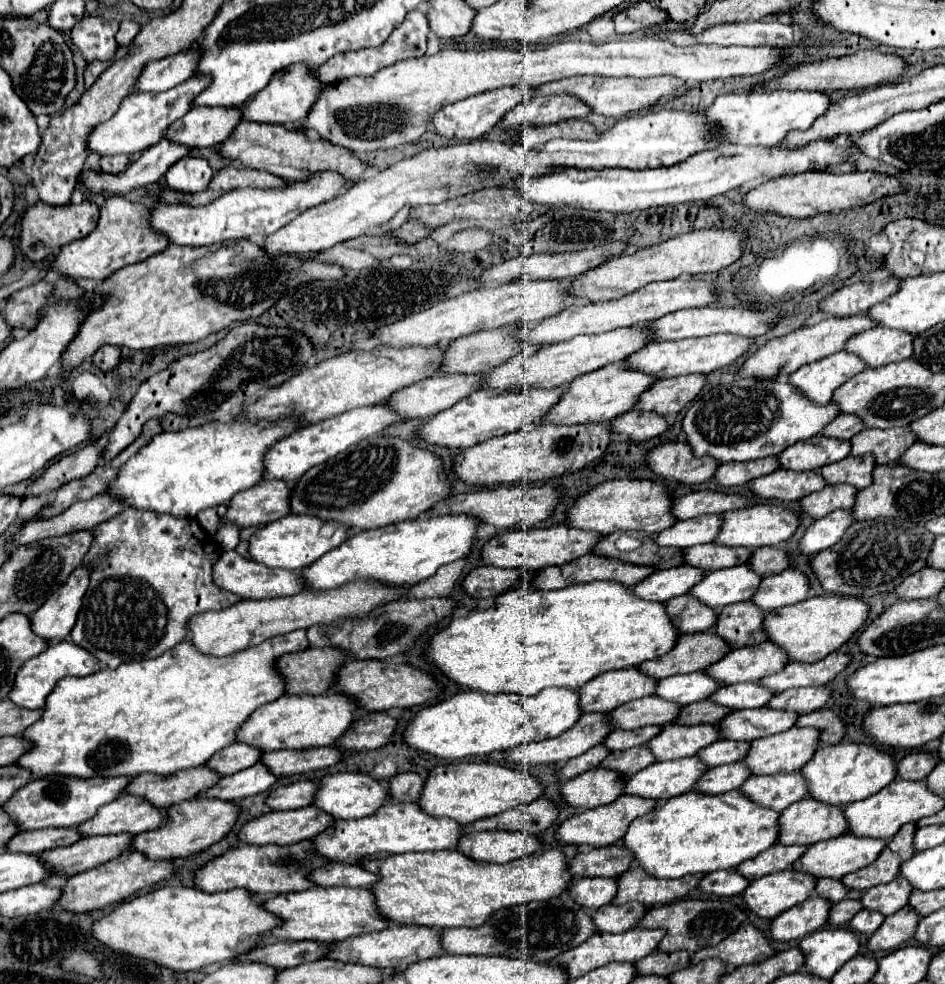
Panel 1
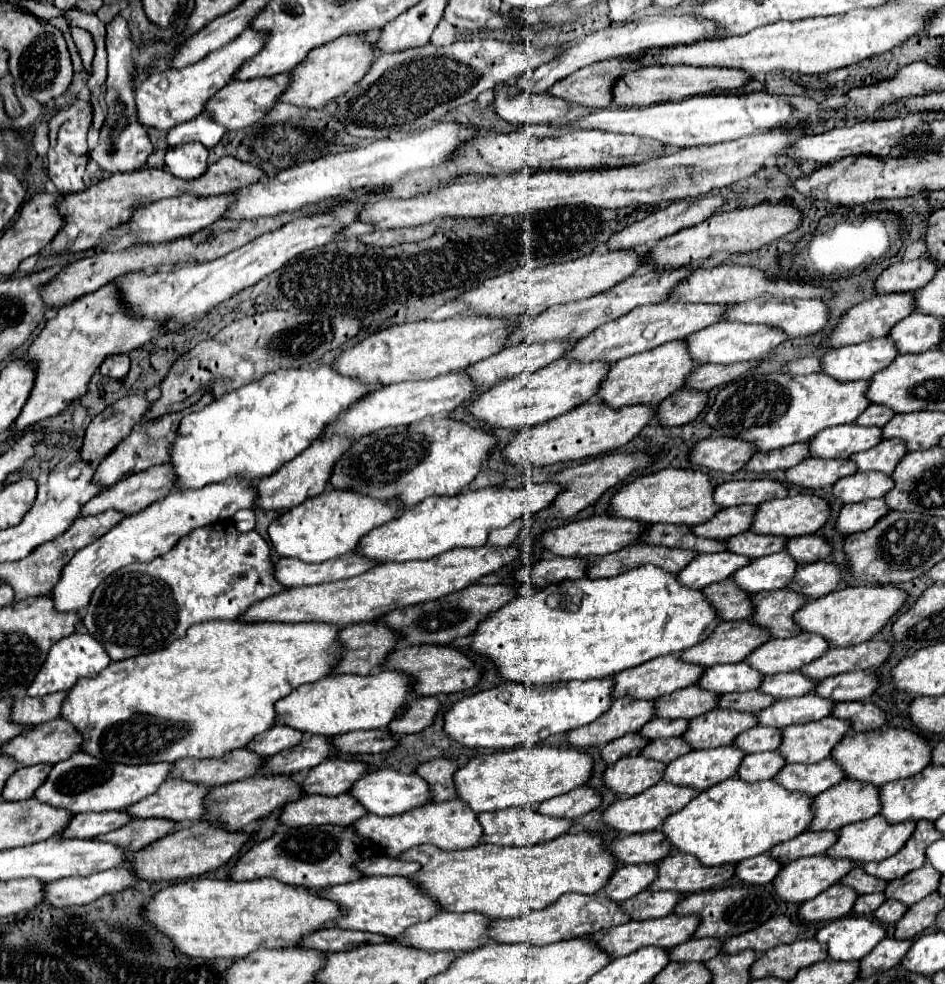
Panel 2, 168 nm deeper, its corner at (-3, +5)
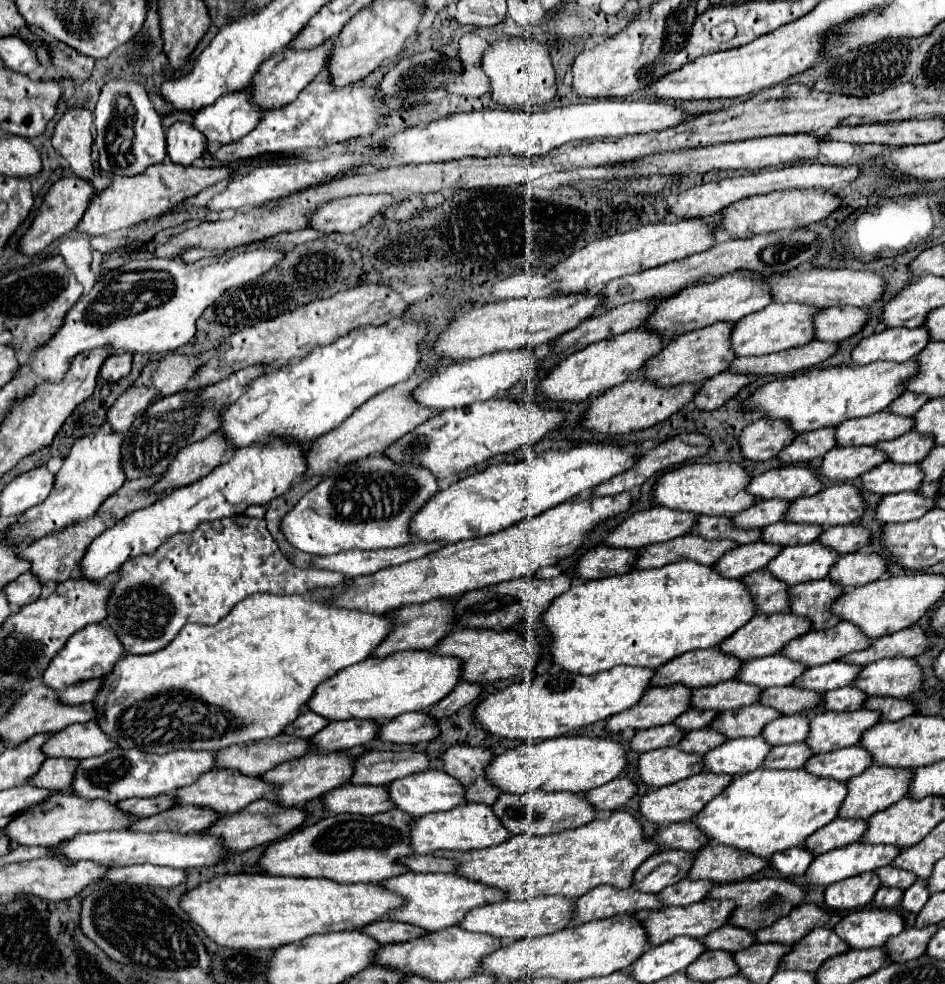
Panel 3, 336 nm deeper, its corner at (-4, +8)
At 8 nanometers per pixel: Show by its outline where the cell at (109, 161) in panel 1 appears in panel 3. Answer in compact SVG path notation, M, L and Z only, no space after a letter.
M112 80L102 88L94 110L96 146L100 152L100 168L116 176L142 174L148 166L162 162L166 156L166 138L160 116L154 110L146 90L136 82Z

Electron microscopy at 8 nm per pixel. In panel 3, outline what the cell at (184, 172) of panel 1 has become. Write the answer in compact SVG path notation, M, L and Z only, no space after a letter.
M174 122L166 132L166 140L168 156L174 164L190 166L206 150L206 136L188 122Z

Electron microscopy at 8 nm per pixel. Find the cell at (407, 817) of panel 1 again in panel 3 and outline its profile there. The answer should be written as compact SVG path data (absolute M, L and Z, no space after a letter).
M462 804L446 812L426 814L412 822L412 846L416 854L434 854L436 850L474 850L488 848L488 842L506 842L510 832L502 826L498 816L494 816L488 804Z

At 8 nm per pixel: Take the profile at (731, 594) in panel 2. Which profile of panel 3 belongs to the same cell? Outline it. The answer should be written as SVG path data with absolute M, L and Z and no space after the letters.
M766 570L752 572L750 576L744 576L742 582L752 592L758 612L776 614L776 612L790 610L790 592L788 592L790 586L786 586L778 578L770 576L770 572L766 572Z

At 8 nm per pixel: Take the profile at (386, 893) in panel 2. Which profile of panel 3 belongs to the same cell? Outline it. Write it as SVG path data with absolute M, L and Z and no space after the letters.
M408 872L404 876L382 882L382 886L386 886L392 892L398 892L400 896L406 898L406 904L402 908L394 910L390 914L390 918L398 920L398 922L422 926L428 932L436 932L446 926L448 928L456 926L466 916L466 912L470 912L478 906L496 904L496 902L502 902L508 898L506 892L498 892L496 888L490 888L486 884L472 882L460 874L414 874L414 872Z

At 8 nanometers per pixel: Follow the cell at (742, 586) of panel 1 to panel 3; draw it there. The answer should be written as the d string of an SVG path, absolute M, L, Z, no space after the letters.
M798 544L786 546L766 568L788 586L822 580L828 576L830 568L838 562L840 554L818 544Z

